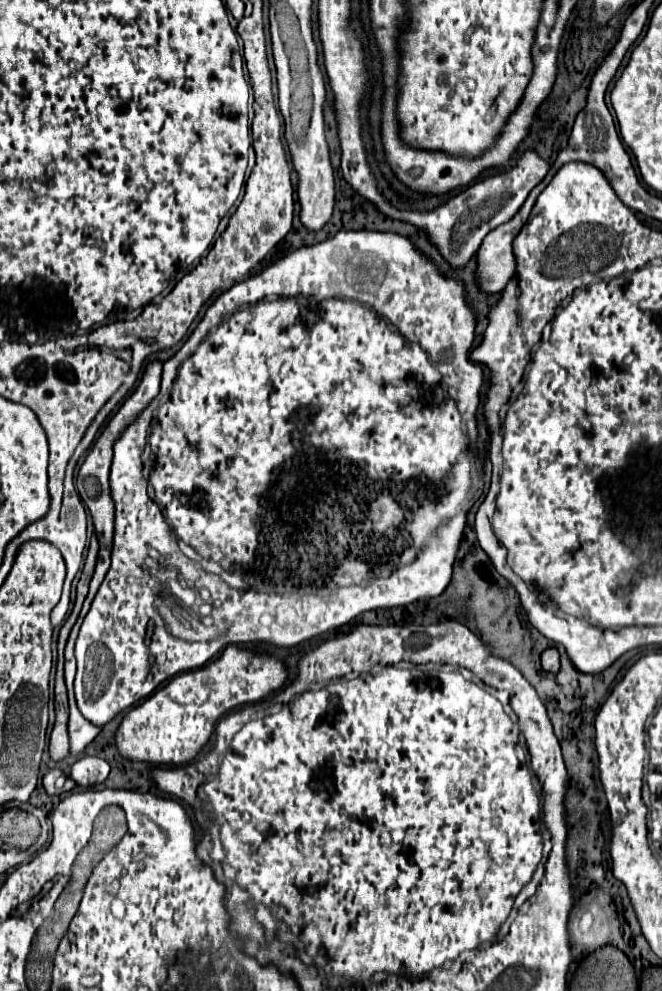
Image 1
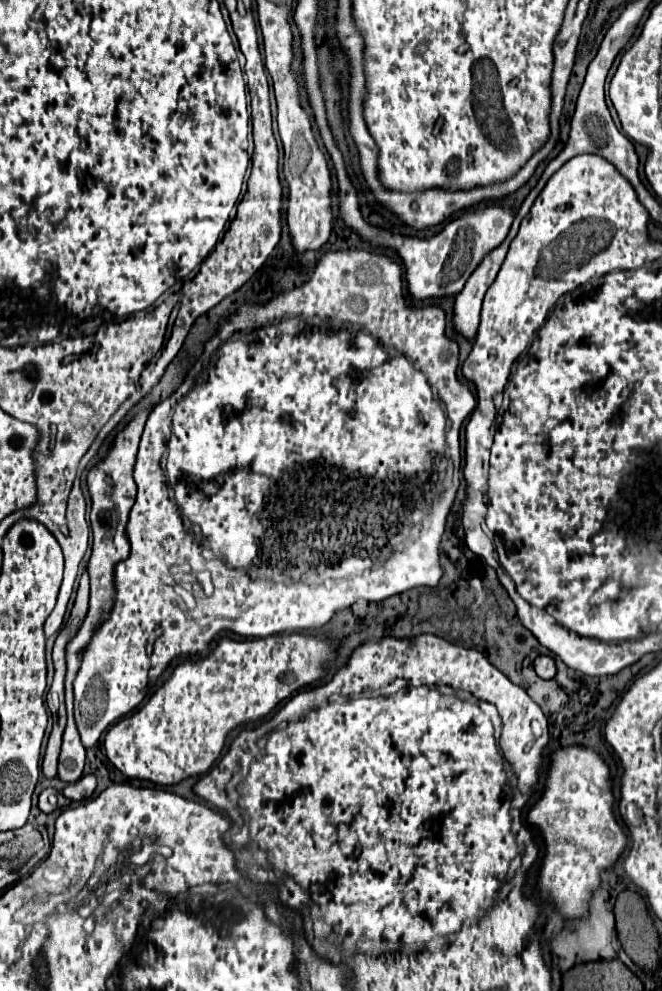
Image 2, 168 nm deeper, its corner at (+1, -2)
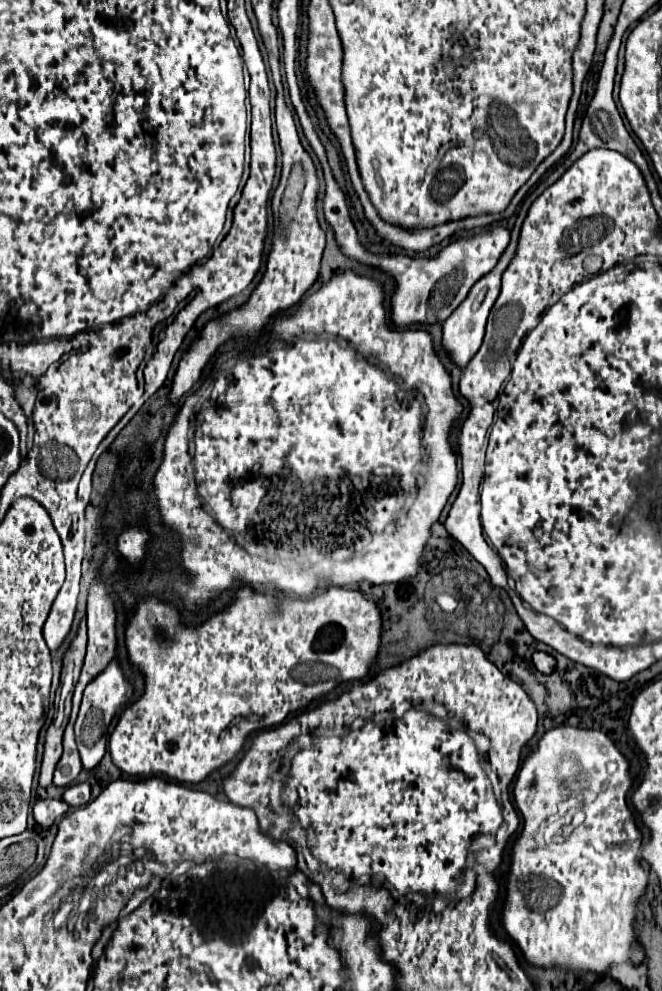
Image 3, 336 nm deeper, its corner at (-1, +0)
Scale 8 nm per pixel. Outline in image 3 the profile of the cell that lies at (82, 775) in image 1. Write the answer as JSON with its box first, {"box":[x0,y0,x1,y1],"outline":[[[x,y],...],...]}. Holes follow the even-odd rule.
{"box":[63,782,91,808],"outline":[[[89,782],[73,784],[73,786],[69,786],[69,788],[65,790],[65,794],[63,794],[63,800],[65,800],[69,806],[73,806],[73,808],[85,806],[85,804],[89,802],[89,798],[91,798],[91,784],[89,784]]]}

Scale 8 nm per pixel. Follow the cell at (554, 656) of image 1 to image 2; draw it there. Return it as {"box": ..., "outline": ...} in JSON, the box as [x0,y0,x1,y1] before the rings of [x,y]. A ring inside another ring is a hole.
{"box":[533,656,555,680],"outline":[[[537,656],[535,662],[533,662],[533,666],[535,666],[535,672],[541,678],[545,678],[545,680],[555,678],[555,662],[553,662],[551,656]]]}

